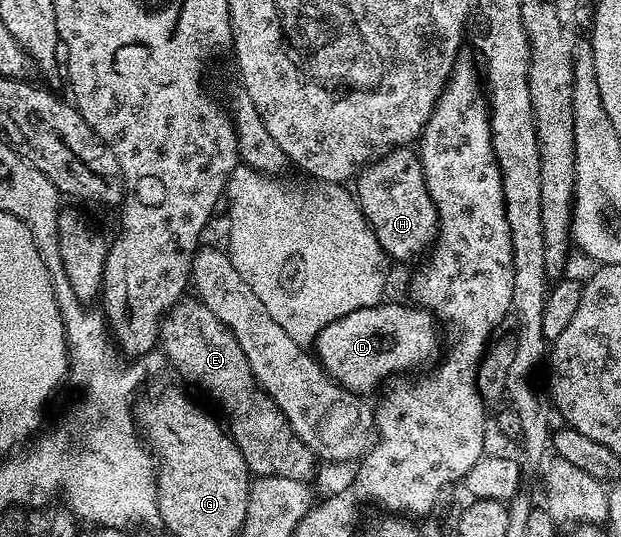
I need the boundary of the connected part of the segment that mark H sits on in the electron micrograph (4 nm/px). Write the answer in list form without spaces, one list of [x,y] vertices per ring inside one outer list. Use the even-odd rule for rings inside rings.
[[[414,149],[388,150],[370,166],[364,166],[354,179],[353,194],[388,259],[407,262],[432,249],[439,232],[439,213],[429,196],[419,155]]]

